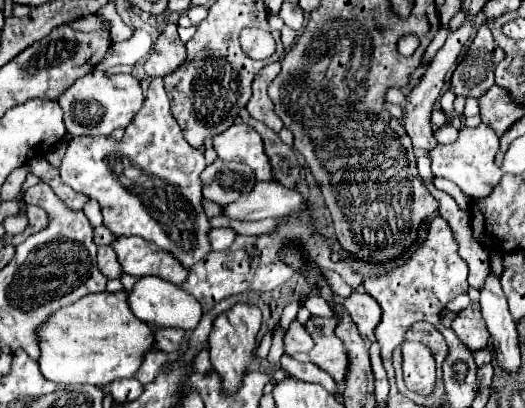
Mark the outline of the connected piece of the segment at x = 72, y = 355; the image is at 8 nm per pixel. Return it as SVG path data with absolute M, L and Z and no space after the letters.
M126 290L116 294L110 292L88 294L74 304L60 308L52 316L48 316L46 322L38 326L36 336L40 346L40 358L38 358L40 372L44 374L44 378L56 384L106 386L118 378L132 378L140 368L142 356L152 348L152 330L144 322L136 320L136 316L132 316L132 310L128 308Z

